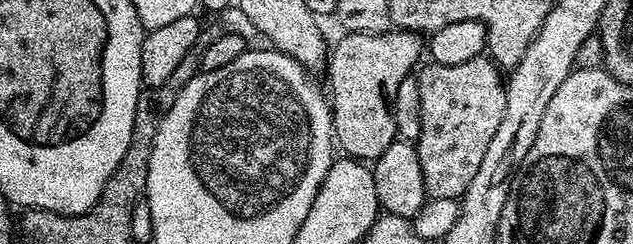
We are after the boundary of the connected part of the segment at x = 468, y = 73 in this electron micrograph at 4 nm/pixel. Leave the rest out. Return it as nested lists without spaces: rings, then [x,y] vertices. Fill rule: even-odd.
[[[486,56],[464,60],[462,64],[429,65],[426,67],[423,65],[416,74],[422,113],[420,128],[426,132],[426,140],[418,138],[416,142],[424,172],[424,184],[426,193],[431,199],[458,200],[463,197],[476,172],[479,171],[492,136],[496,136],[500,122],[505,119],[507,87],[504,85],[504,78],[502,82],[501,76],[498,75],[499,67]]]

